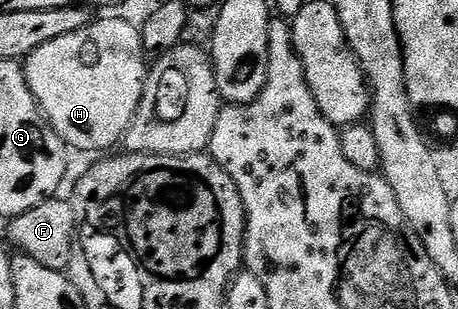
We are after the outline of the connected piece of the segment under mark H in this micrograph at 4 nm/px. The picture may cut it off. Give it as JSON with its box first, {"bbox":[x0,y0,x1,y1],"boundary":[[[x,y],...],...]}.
{"bbox":[23,17,147,153],"boundary":[[[118,17],[100,19],[75,33],[67,33],[67,37],[55,37],[55,41],[39,45],[39,49],[32,51],[24,60],[23,66],[31,93],[62,141],[70,148],[105,153],[113,149],[108,147],[116,143],[118,146],[124,140],[125,131],[139,109],[147,78],[147,54],[141,46],[141,32],[137,25]]]}

